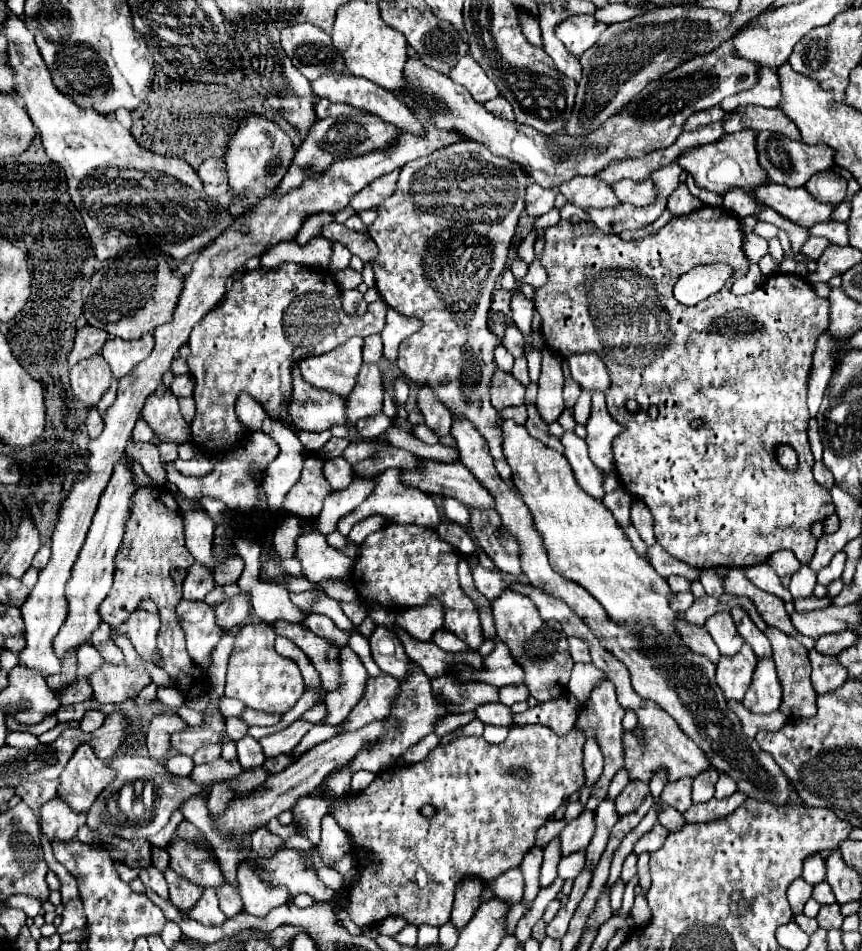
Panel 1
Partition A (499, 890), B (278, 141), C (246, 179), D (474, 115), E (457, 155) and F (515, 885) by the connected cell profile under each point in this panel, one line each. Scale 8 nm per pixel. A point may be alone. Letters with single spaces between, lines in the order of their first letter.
A F
B C
D
E

